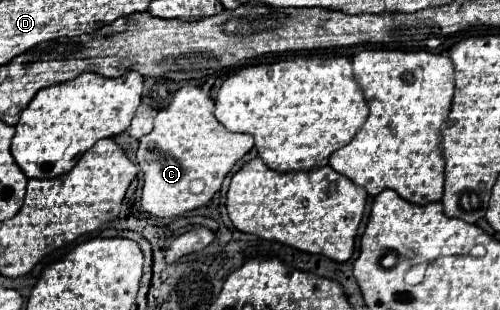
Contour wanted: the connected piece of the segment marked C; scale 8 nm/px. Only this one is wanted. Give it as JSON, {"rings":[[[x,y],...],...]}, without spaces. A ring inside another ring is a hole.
{"rings":[[[184,85],[174,93],[172,103],[156,115],[154,129],[140,139],[138,147],[138,165],[144,173],[142,187],[142,207],[144,211],[156,217],[178,217],[186,211],[192,211],[212,199],[216,191],[220,191],[224,177],[230,173],[234,163],[242,159],[254,145],[252,135],[226,131],[214,117],[214,101],[210,95],[204,95],[196,85]]]}

